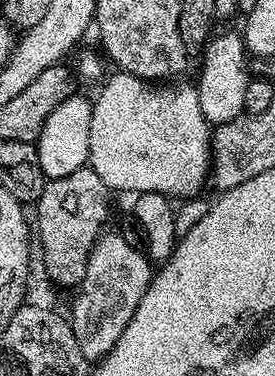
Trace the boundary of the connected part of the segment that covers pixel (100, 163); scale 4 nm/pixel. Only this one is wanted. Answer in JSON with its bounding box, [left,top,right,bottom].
[89,70,212,197]

